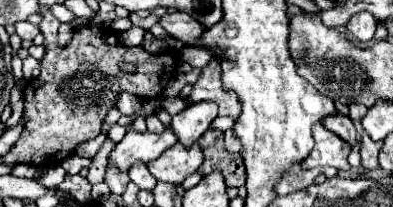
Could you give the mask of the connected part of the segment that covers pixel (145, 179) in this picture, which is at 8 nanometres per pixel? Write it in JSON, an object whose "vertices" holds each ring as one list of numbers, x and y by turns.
{"vertices":[[137,163,131,167,133,171,129,171,129,179,139,187,139,189,147,189,147,191,153,191,155,189,155,183,157,179,149,173,147,165,145,163]]}

